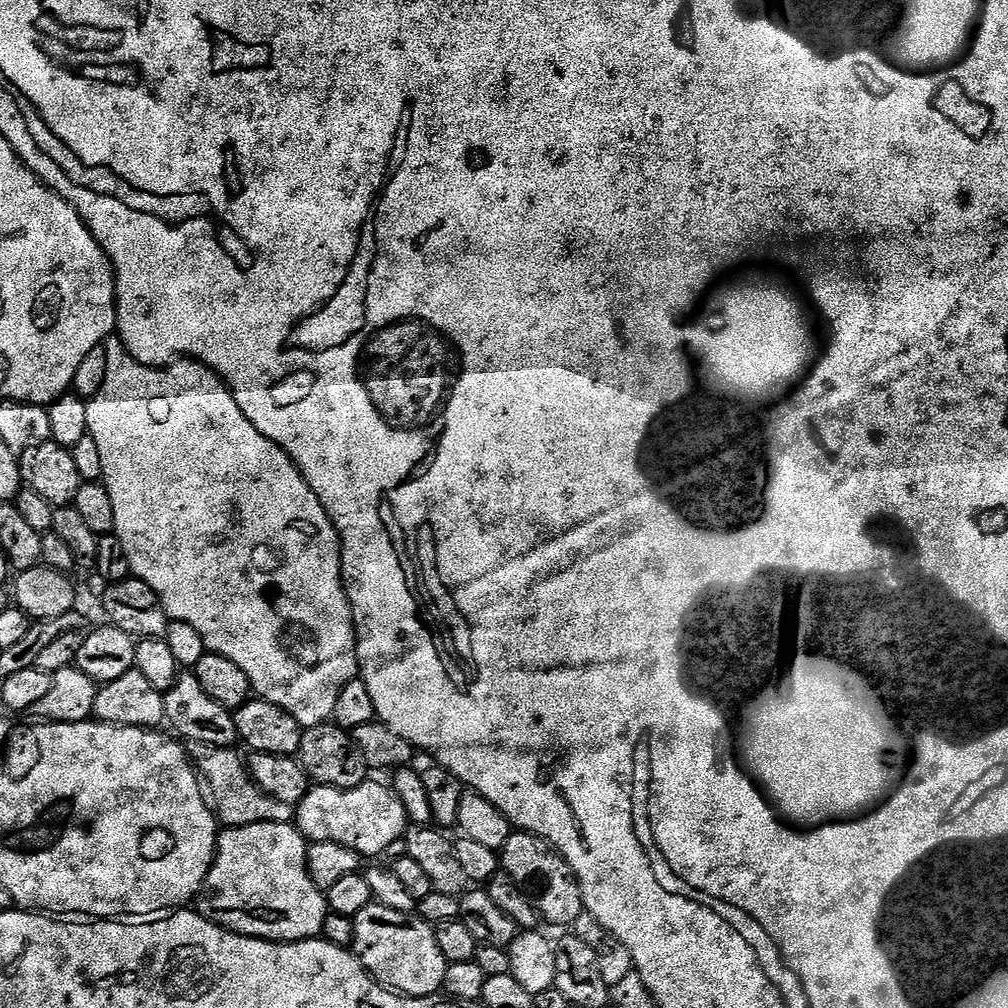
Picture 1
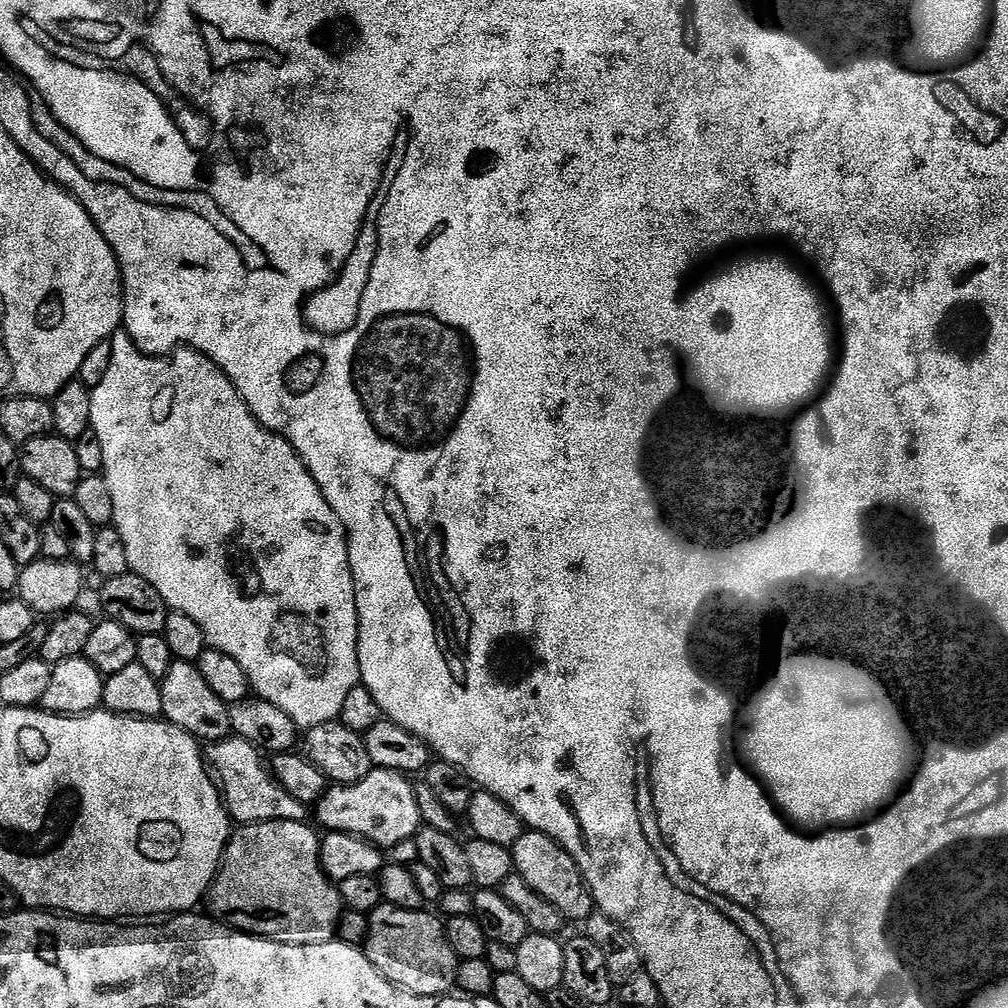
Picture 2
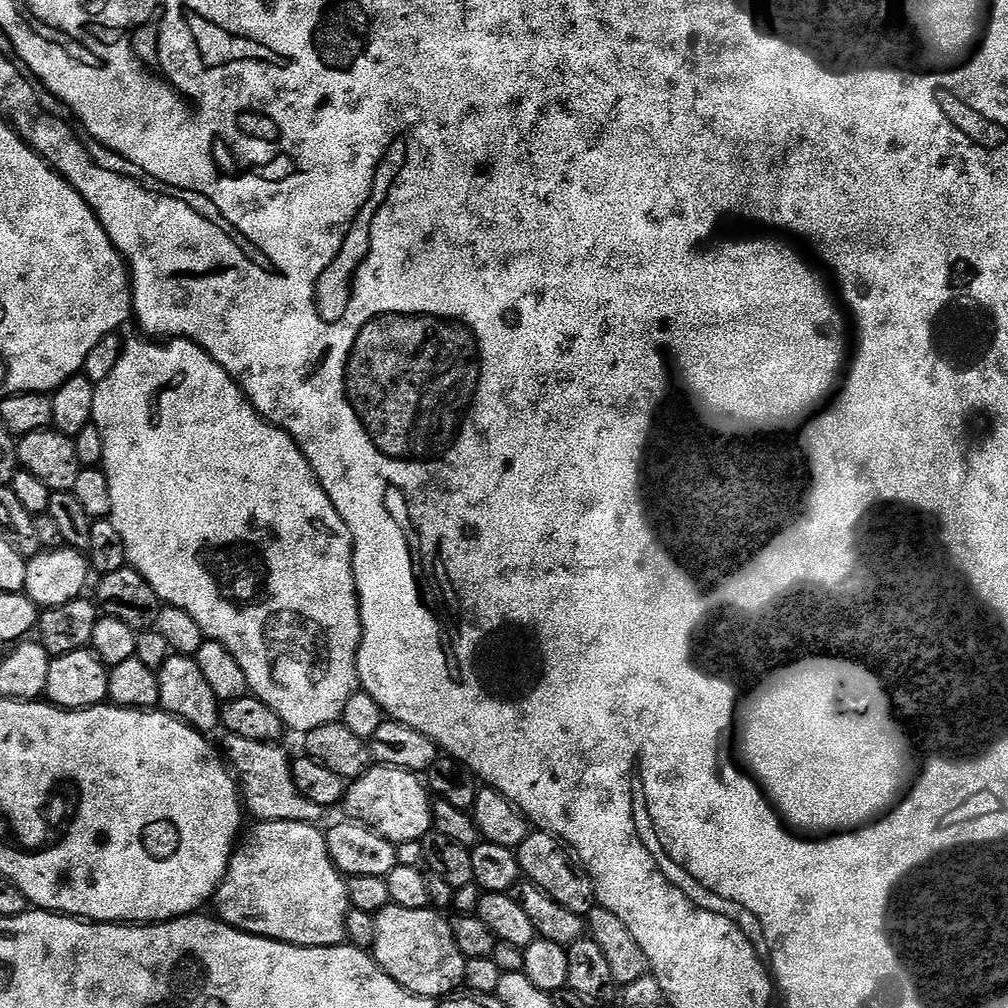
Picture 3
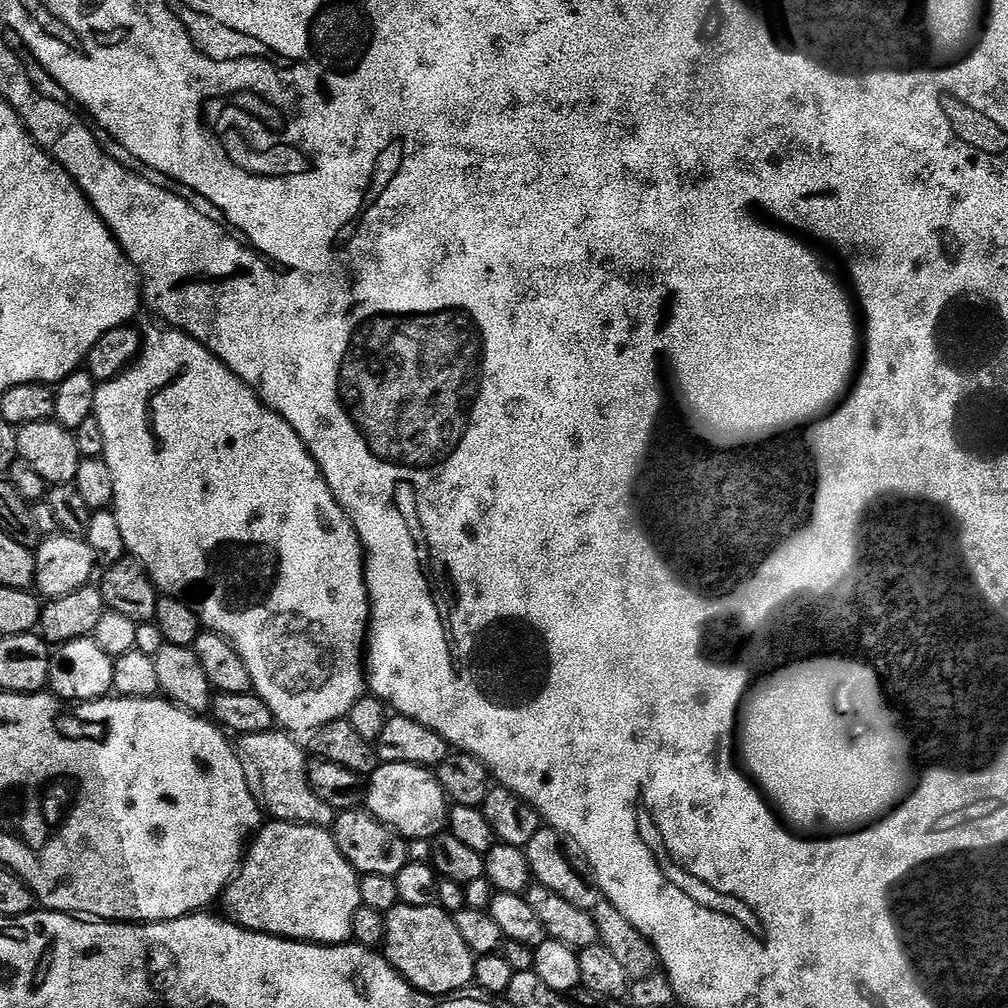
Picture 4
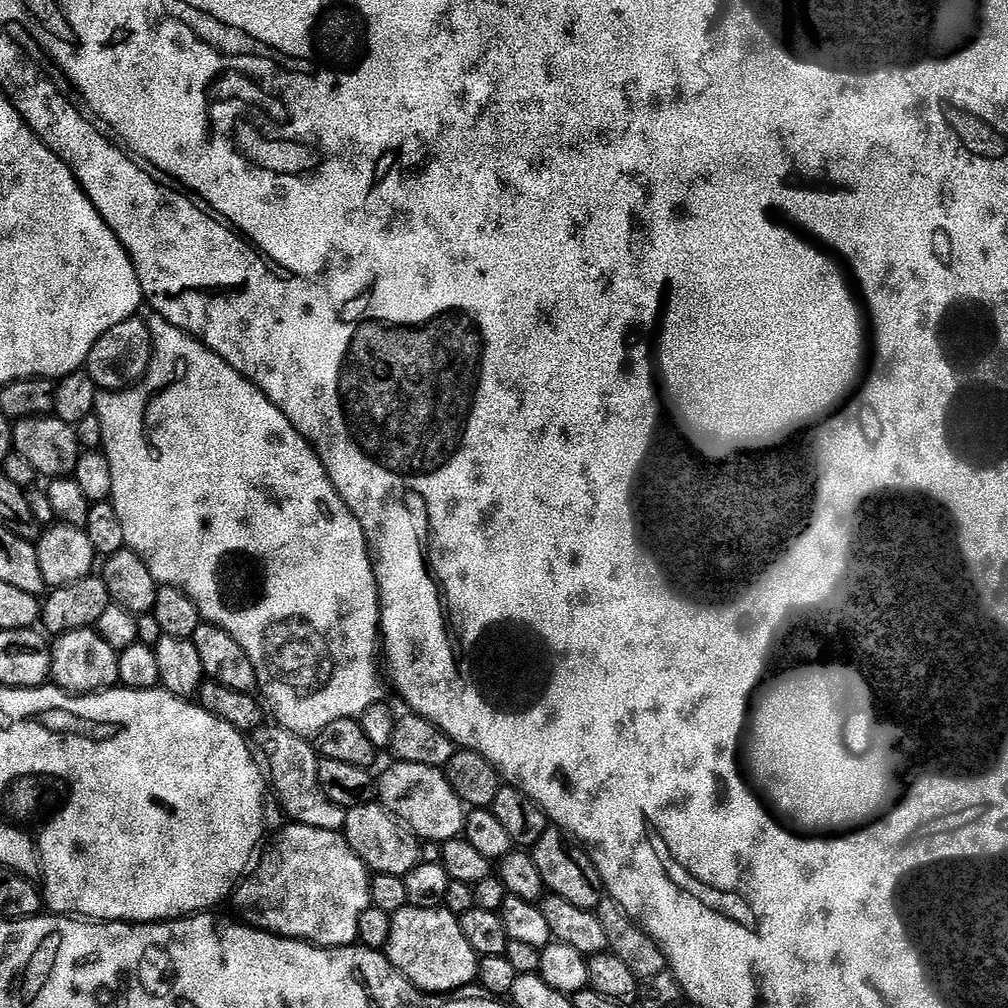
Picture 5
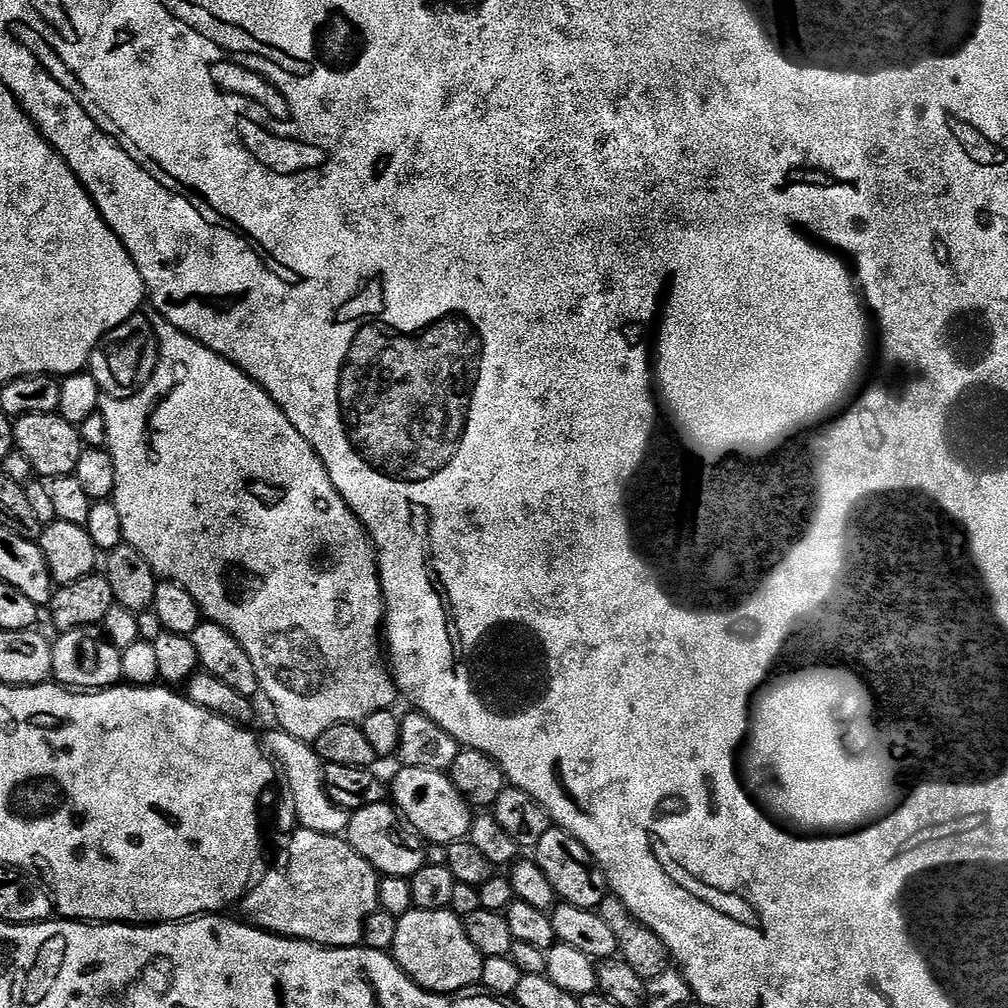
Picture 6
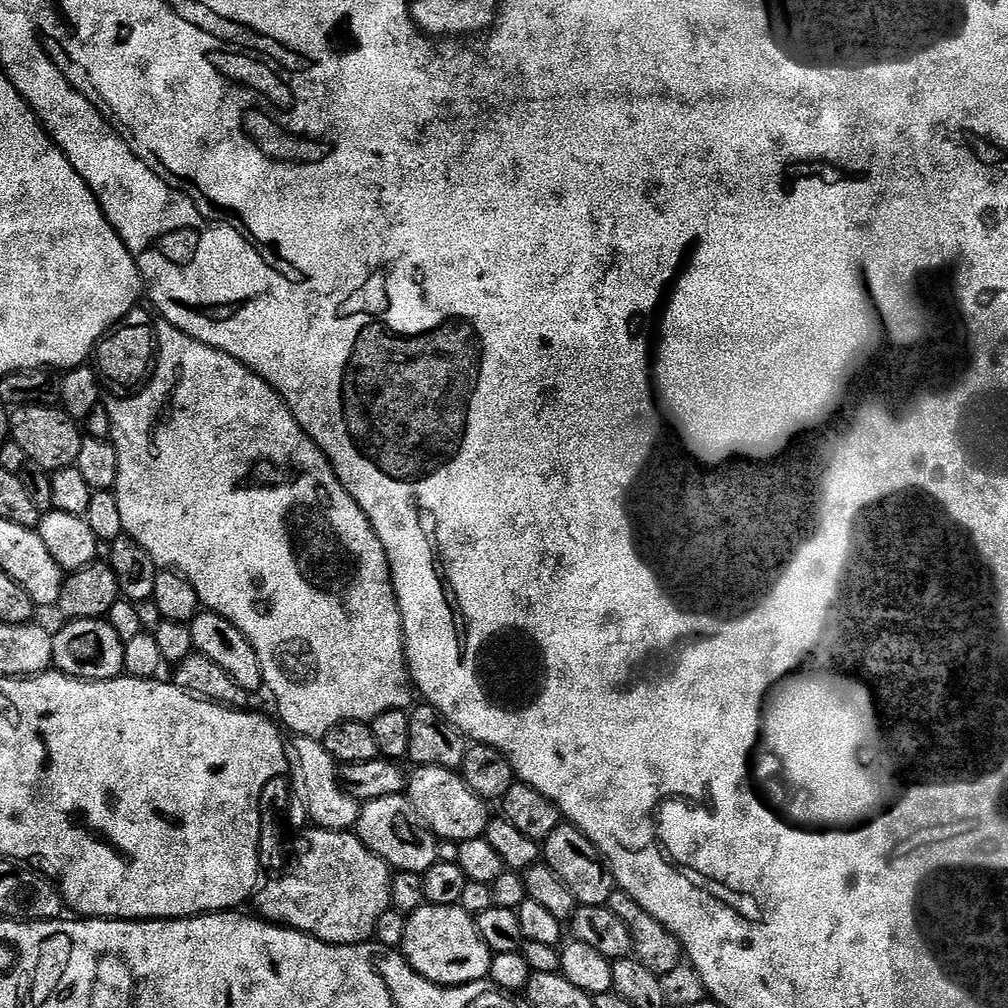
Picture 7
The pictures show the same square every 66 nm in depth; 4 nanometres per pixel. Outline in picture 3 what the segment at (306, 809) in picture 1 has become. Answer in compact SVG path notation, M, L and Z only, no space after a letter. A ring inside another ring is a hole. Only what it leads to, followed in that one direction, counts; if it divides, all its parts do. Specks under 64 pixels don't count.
M373 766L366 774L351 781L342 805L347 819L356 820L373 828L382 838L391 844L403 846L423 841L432 827L433 797L426 787L425 781L417 773L407 772L401 768L385 768Z

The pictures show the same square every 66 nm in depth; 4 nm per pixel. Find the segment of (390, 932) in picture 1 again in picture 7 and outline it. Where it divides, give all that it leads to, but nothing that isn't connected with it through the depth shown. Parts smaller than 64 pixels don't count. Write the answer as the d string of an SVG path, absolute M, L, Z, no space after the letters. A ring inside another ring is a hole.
M423 904L414 914L406 918L405 933L399 951L404 961L422 978L449 988L459 988L466 984L476 984L488 975L494 953L476 930L473 916L466 914L459 904L434 906Z

